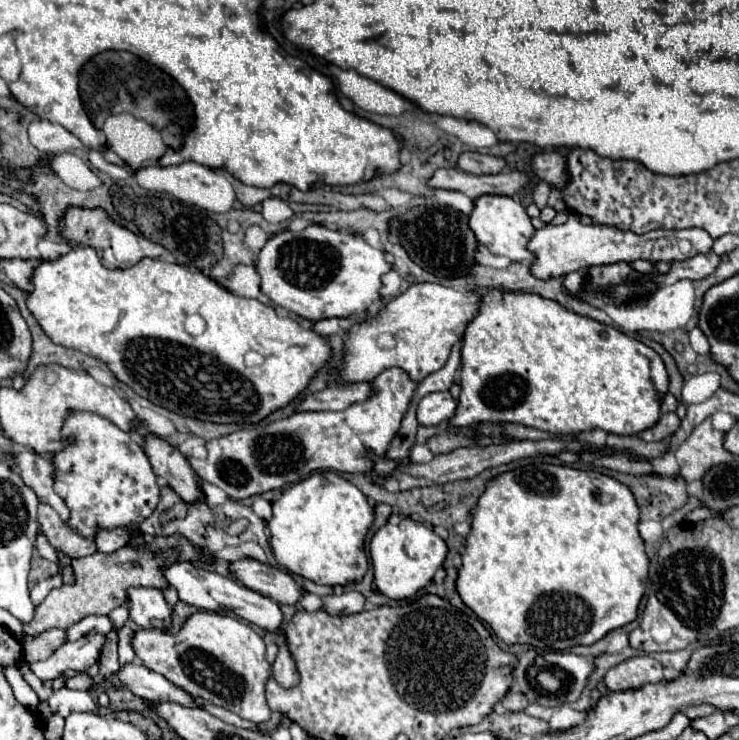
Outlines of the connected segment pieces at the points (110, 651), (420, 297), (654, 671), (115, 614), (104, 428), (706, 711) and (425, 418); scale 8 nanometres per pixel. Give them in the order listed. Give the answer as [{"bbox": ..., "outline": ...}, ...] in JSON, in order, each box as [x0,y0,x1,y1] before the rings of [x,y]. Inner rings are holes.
[{"bbox":[99,629,119,679],"outline":[[[113,629],[111,633],[105,635],[105,649],[101,651],[101,669],[99,669],[99,679],[105,679],[119,671],[119,661],[117,661],[117,631]]]},{"bbox":[339,283,479,383],"outline":[[[437,283],[411,285],[377,317],[349,329],[349,339],[345,339],[345,365],[339,379],[343,383],[373,381],[385,369],[399,367],[413,381],[423,381],[445,365],[451,347],[463,337],[465,327],[479,313],[479,305],[479,291],[455,291]]]},{"bbox":[605,657,663,691],"outline":[[[633,657],[631,661],[625,661],[623,665],[609,669],[605,685],[611,691],[629,691],[639,689],[647,683],[661,683],[663,679],[663,665],[659,661],[651,657]]]},{"bbox":[109,605,129,629],"outline":[[[123,605],[117,607],[117,609],[113,609],[111,613],[109,613],[109,617],[111,617],[111,621],[115,623],[115,629],[119,629],[119,627],[123,627],[123,623],[127,623],[129,621],[129,609],[127,607],[123,607]]]},{"bbox":[53,413,159,537],"outline":[[[73,413],[71,417],[67,417],[63,437],[69,435],[73,435],[77,441],[55,453],[53,459],[55,491],[67,501],[67,507],[71,509],[69,525],[85,537],[95,537],[95,525],[103,525],[103,529],[113,529],[123,525],[139,525],[143,519],[147,519],[151,515],[151,509],[155,509],[155,501],[159,501],[159,485],[155,483],[157,477],[143,447],[137,445],[129,433],[123,433],[115,423],[93,413]]]},{"bbox":[685,705,717,719],"outline":[[[695,705],[695,707],[689,707],[689,709],[685,709],[685,715],[687,717],[691,717],[691,719],[697,719],[697,717],[705,717],[705,715],[711,715],[711,713],[715,713],[717,709],[713,707],[713,705]]]},{"bbox":[417,391,457,427],"outline":[[[449,391],[429,393],[417,405],[417,421],[419,425],[425,425],[425,427],[439,425],[441,421],[447,421],[451,413],[455,413],[455,405],[457,403],[449,395]]]}]

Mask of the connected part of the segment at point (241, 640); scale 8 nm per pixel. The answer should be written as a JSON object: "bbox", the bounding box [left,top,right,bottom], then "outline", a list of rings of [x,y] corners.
{"bbox":[133,611,271,723],"outline":[[[213,611],[193,613],[179,633],[143,629],[135,633],[133,649],[145,667],[217,707],[237,713],[241,719],[265,723],[271,709],[265,699],[265,683],[271,679],[271,663],[265,659],[265,643],[247,623]]]}

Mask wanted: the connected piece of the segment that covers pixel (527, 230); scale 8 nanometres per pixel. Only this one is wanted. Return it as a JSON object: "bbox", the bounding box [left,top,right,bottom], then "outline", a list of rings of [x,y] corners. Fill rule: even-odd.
{"bbox":[469,195,535,261],"outline":[[[483,195],[475,201],[475,209],[471,213],[469,225],[481,245],[485,245],[493,255],[505,255],[511,261],[535,261],[535,255],[527,249],[529,239],[535,233],[535,227],[531,223],[531,217],[527,215],[525,207],[503,195]]]}

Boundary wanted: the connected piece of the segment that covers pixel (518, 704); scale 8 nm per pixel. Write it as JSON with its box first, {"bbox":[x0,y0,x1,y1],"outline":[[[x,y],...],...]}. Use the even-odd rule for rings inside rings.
{"bbox":[503,691,529,711],"outline":[[[509,691],[503,699],[503,707],[507,711],[523,711],[527,705],[529,705],[527,697],[523,697],[523,693],[519,693],[519,691]]]}

